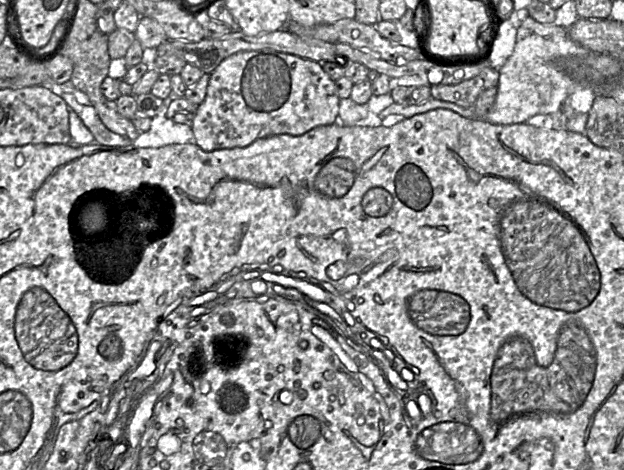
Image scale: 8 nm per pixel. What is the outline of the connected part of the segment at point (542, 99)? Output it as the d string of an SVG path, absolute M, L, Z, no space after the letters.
M528 16L524 19L524 21L522 22L522 24L520 25L520 27L517 30L516 42L515 42L515 46L514 46L514 50L513 50L512 54L509 56L509 58L506 60L506 62L498 69L499 70L499 83L498 83L498 90L497 90L496 100L495 100L494 106L491 108L491 110L488 112L488 114L484 118L476 118L474 113L472 113L471 111L469 111L469 110L467 110L467 109L465 109L461 106L458 106L455 103L447 102L447 101L441 101L441 100L438 100L438 99L435 99L435 98L432 98L432 97L427 102L424 102L424 103L419 104L419 105L401 105L399 103L393 102L392 104L390 104L388 107L383 109L379 113L379 118L381 120L383 120L384 118L389 116L390 114L401 114L405 118L409 118L409 117L412 117L412 116L414 116L416 114L419 114L419 113L424 113L424 112L427 112L427 111L430 111L430 110L433 110L433 109L437 109L437 108L443 108L443 109L449 109L449 110L451 110L455 113L458 113L459 115L461 115L463 117L472 118L472 119L484 119L484 120L486 120L490 123L493 123L493 124L507 125L507 124L525 123L530 118L532 118L533 116L557 112L561 108L561 106L563 105L561 113L566 117L566 129L568 129L570 131L573 131L573 132L576 132L576 133L584 134L585 130L586 130L586 123L587 123L588 113L576 112L571 107L565 105L565 100L575 89L580 88L580 87L589 87L589 86L582 86L579 82L577 82L575 79L573 79L570 76L570 74L564 70L564 63L565 63L566 59L572 59L574 57L577 57L578 55L587 54L588 52L593 52L593 51L590 51L590 50L586 49L585 47L579 45L578 43L576 43L575 41L573 41L568 35L567 28L564 28L562 26L558 26L558 25L555 25L555 24L542 24L542 23L539 23L536 20L534 20L532 17Z

